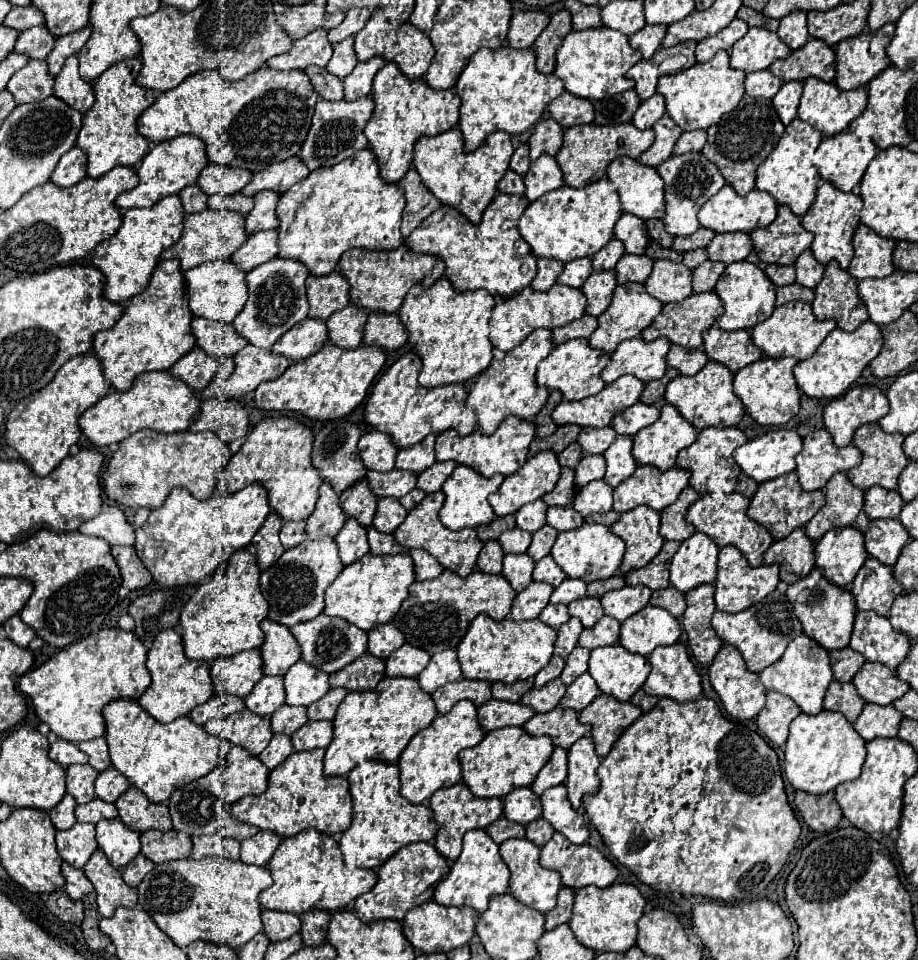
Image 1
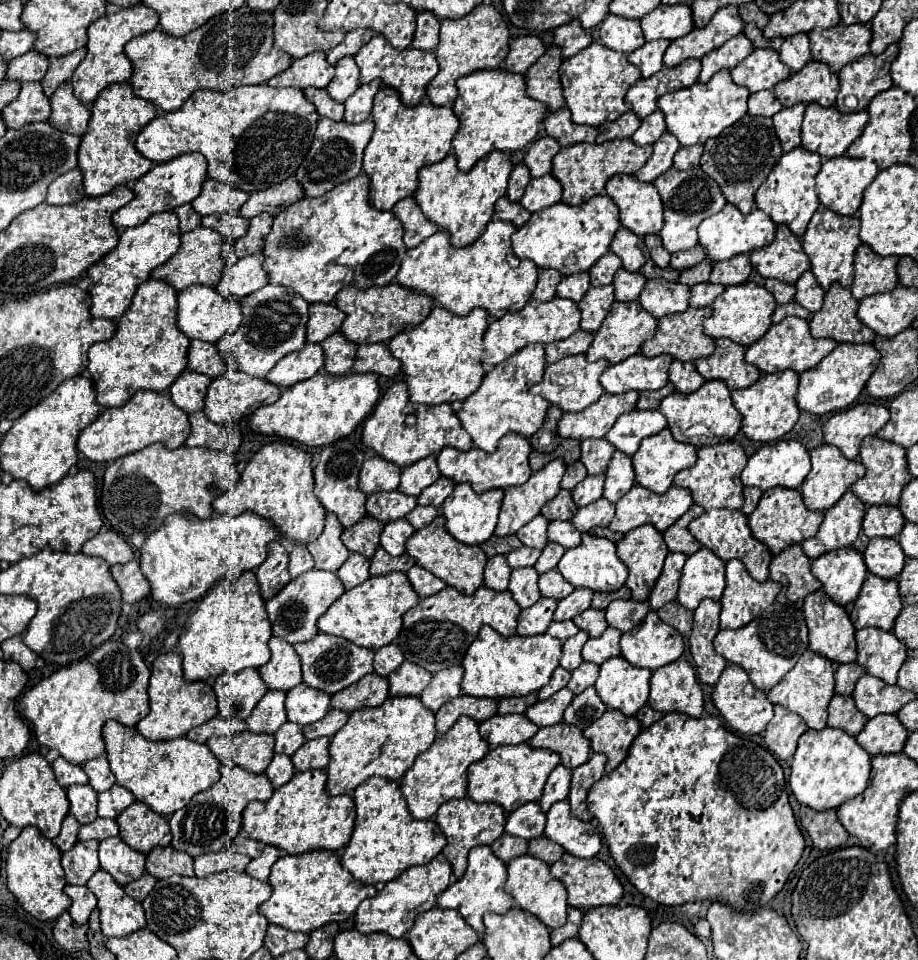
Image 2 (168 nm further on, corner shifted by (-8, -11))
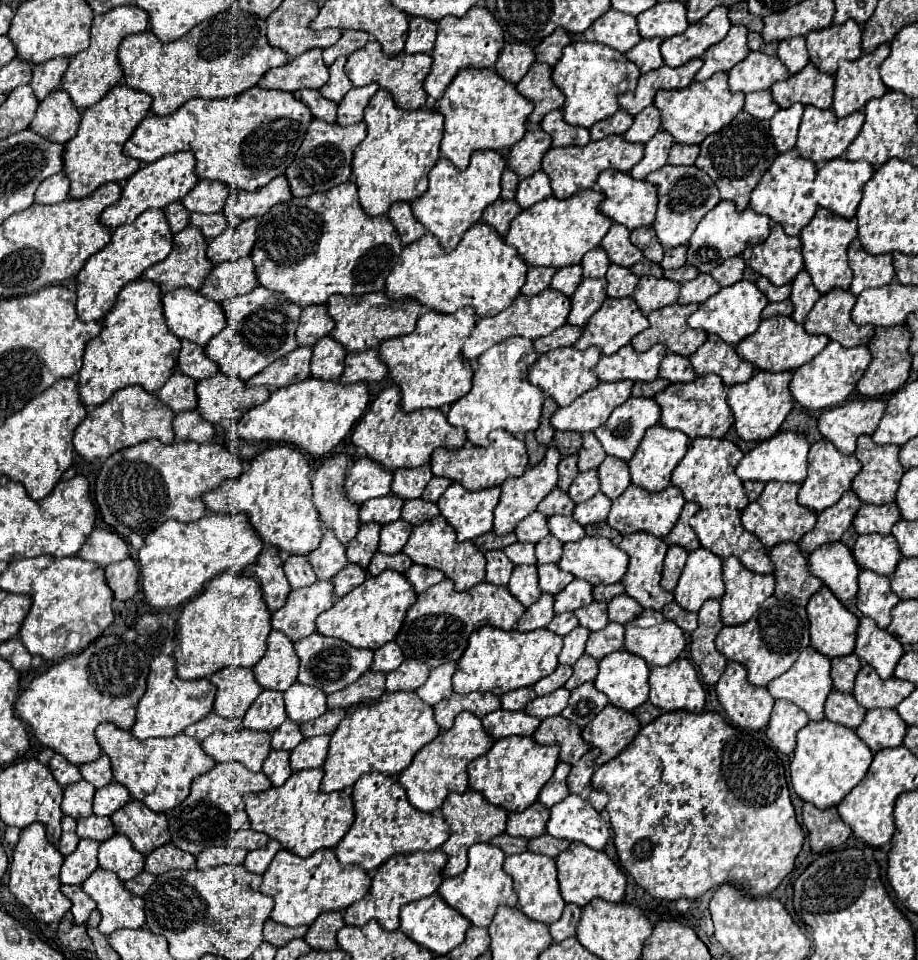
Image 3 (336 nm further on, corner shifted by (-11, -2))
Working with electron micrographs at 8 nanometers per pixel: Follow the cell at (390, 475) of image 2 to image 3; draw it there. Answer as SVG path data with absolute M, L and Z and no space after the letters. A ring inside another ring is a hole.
M362 457L356 459L354 465L346 473L346 493L348 499L354 503L364 503L366 499L382 497L390 493L392 485L392 471L382 469L378 461Z

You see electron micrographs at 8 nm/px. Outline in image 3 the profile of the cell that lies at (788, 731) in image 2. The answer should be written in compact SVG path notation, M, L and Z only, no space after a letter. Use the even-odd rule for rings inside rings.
M776 701L772 709L772 719L766 727L770 741L786 755L796 747L796 733L808 723L808 715L790 701Z

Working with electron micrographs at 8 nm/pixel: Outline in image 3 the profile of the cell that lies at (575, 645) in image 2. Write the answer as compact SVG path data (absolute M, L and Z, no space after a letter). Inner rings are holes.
M586 627L572 629L572 633L568 633L564 637L564 647L560 651L558 661L564 663L564 665L574 665L584 655L584 647L586 647L588 635L590 635L590 631Z

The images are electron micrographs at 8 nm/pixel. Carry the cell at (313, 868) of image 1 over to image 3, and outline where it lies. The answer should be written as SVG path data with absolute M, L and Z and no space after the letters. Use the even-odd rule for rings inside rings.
M282 849L276 853L270 869L266 869L262 877L262 893L272 897L276 903L270 919L286 927L312 925L314 919L326 911L344 911L352 903L360 901L370 889L370 875L360 867L358 871L354 871L354 867L344 869L332 849L316 851L306 859Z

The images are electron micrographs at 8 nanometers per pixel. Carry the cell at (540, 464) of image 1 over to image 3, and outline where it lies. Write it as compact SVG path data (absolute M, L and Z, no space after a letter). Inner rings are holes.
M550 447L550 451L546 451L546 457L532 469L528 469L522 477L518 479L506 479L502 483L502 497L500 497L500 503L496 505L496 511L494 511L494 533L496 535L506 535L510 531L514 531L514 527L526 517L530 515L532 511L536 511L538 503L556 487L558 483L558 463L560 463L562 455L558 449Z

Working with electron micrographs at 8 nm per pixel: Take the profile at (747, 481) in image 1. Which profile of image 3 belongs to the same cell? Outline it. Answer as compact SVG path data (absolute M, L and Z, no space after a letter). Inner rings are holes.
M744 481L744 489L746 489L746 495L750 501L756 501L760 497L760 493L764 491L764 485L762 481Z

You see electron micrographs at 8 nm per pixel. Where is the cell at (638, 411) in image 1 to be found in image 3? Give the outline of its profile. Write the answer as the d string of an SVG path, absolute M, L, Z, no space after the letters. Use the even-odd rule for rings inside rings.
M630 397L624 405L612 411L610 419L594 431L608 455L630 459L644 437L646 427L660 421L660 405L654 399Z

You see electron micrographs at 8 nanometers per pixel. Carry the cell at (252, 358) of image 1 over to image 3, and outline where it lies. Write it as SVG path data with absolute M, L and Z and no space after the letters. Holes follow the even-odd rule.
M218 373L198 381L196 395L200 415L206 417L206 421L220 423L222 419L240 419L248 409L266 401L270 389L266 389L266 385L250 387L242 379Z

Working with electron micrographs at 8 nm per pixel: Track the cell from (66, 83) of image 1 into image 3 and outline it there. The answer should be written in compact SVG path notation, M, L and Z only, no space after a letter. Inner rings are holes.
M56 89L50 93L38 107L38 113L32 121L32 129L42 133L42 137L50 137L52 141L66 143L78 133L80 111L64 89Z

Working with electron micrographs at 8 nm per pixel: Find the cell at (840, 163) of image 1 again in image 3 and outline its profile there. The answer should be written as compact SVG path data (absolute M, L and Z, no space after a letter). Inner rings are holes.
M844 157L826 161L812 183L812 195L820 207L842 217L854 217L862 199L864 183L874 175L868 161L848 161Z

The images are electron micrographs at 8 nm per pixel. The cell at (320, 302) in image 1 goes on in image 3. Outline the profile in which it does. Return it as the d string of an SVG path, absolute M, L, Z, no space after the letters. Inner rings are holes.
M308 305L302 311L298 327L298 343L314 345L320 337L330 335L334 329L334 319L326 313L326 305Z

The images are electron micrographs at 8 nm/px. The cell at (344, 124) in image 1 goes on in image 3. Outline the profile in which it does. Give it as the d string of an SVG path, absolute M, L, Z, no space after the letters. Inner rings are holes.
M314 119L306 139L302 141L296 159L286 169L286 177L292 189L294 197L308 197L320 191L328 191L352 177L352 159L354 149L364 141L366 137L366 123L354 123L350 127L338 125L338 123L326 123L322 119Z

